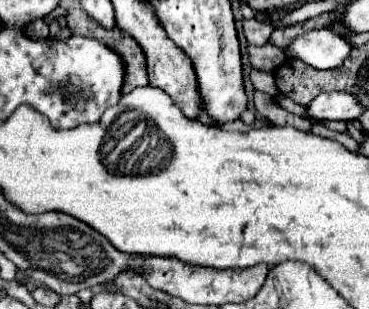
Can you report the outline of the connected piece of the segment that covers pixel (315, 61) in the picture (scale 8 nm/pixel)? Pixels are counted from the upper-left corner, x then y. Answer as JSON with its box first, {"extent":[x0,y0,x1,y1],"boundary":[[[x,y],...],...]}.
{"extent":[285,28,353,70],"boundary":[[[329,28],[311,30],[303,36],[297,36],[285,48],[285,52],[291,58],[303,60],[305,64],[319,70],[337,68],[351,54],[351,50],[353,50],[353,44],[337,30],[329,30]]]}

